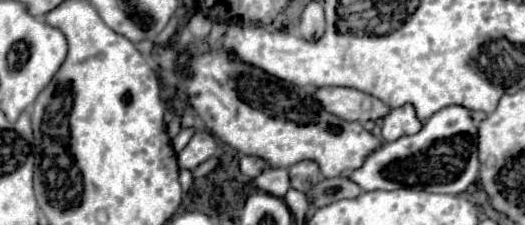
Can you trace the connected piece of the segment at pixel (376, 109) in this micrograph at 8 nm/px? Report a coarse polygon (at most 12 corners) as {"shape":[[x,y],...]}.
{"shape":[[347,87],[315,93],[329,113],[345,121],[379,121],[391,107]]}

